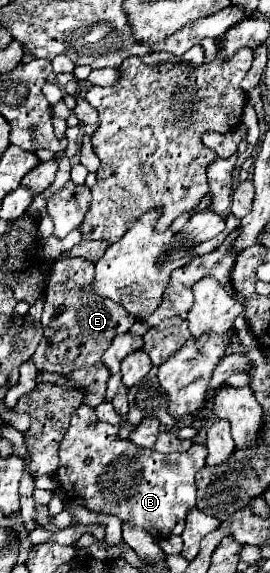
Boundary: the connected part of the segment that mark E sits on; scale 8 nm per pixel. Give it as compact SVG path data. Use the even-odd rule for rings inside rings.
M60 255L52 263L42 313L44 337L36 353L32 355L32 361L38 371L68 375L74 369L100 363L104 351L112 345L112 339L120 333L126 333L136 321L128 311L124 311L124 307L116 305L110 299L98 295L86 297L86 293L82 293L80 289L86 287L92 281L92 277L94 277L94 263L88 259Z

